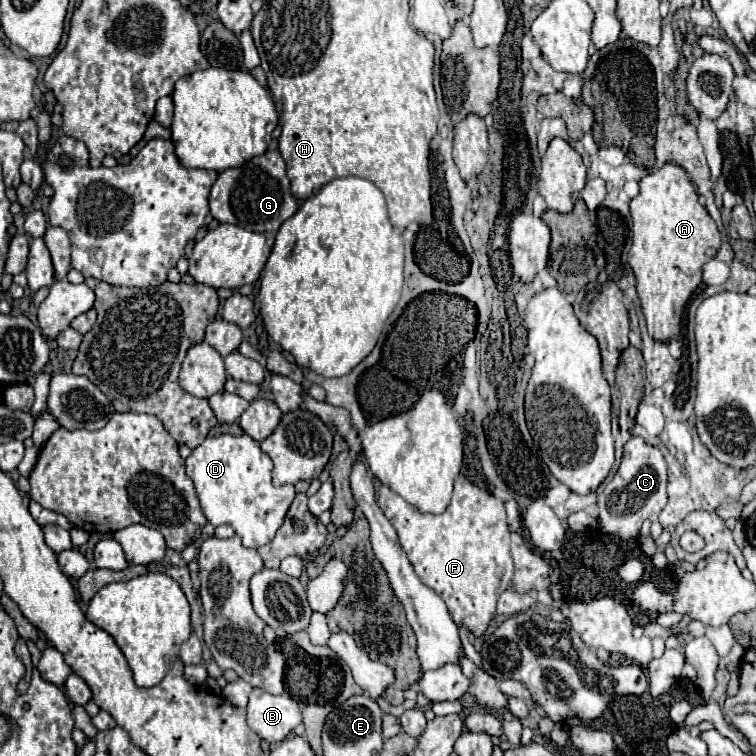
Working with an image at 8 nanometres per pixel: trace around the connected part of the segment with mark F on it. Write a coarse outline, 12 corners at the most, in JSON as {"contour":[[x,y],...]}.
{"contour":[[455,480],[439,516],[377,502],[421,582],[481,636],[515,574],[503,500]]}

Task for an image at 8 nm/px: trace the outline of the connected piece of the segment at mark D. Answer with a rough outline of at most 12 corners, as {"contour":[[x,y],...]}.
{"contour":[[247,434],[185,460],[213,526],[245,548],[273,540],[295,498]]}

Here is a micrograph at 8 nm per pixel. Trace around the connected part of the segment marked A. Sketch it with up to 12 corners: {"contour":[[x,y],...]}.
{"contour":[[675,164],[631,200],[629,264],[653,340],[679,336],[717,224]]}

